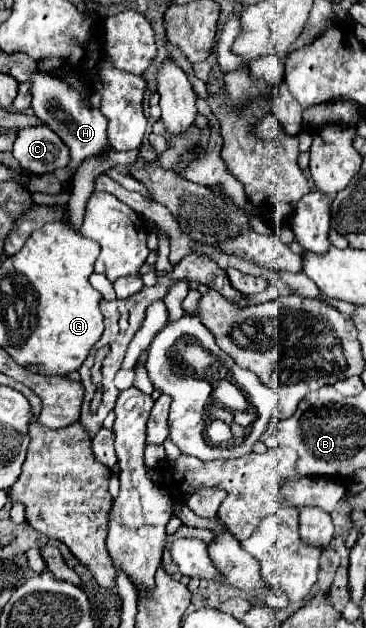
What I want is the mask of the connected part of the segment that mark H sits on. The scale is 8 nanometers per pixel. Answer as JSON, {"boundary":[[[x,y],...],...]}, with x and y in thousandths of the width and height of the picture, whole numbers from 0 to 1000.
{"boundary":[[[101,113],[79,126],[90,132],[90,180],[128,196],[189,234],[189,250],[205,263],[221,263],[243,250],[287,247],[303,237],[298,218],[292,218],[292,186],[260,170],[243,167],[243,158],[210,148],[205,142],[183,139],[172,129],[161,129],[150,119],[128,113]]]}

